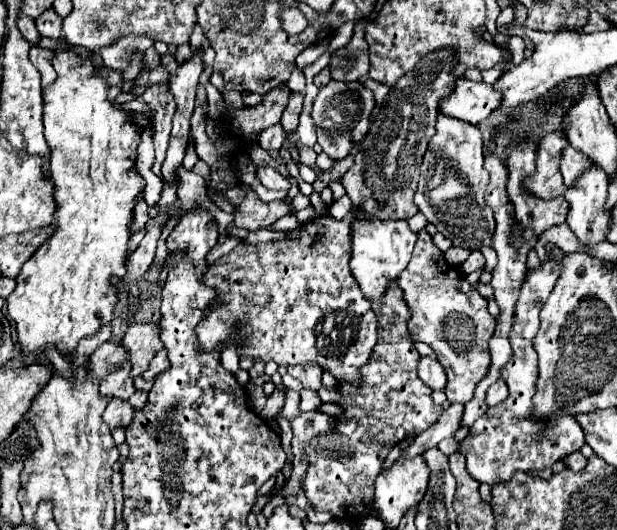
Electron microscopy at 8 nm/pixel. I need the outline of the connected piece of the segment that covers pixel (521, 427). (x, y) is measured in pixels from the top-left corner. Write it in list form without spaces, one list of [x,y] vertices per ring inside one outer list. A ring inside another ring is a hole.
[[[547,251],[545,261],[533,271],[525,273],[523,287],[519,291],[519,299],[515,305],[515,319],[511,327],[511,349],[513,355],[507,365],[501,369],[501,377],[505,379],[509,387],[509,397],[499,403],[497,407],[489,407],[489,411],[475,421],[471,427],[467,439],[461,443],[461,453],[467,457],[467,473],[487,485],[497,485],[497,483],[507,483],[515,471],[541,471],[549,469],[555,461],[561,457],[579,451],[581,445],[585,443],[583,431],[575,419],[569,415],[559,415],[559,417],[545,417],[545,419],[535,419],[533,417],[533,395],[537,391],[537,355],[533,349],[531,339],[537,335],[539,329],[539,311],[545,305],[547,297],[551,295],[555,281],[561,275],[561,259],[555,259],[551,251]]]

